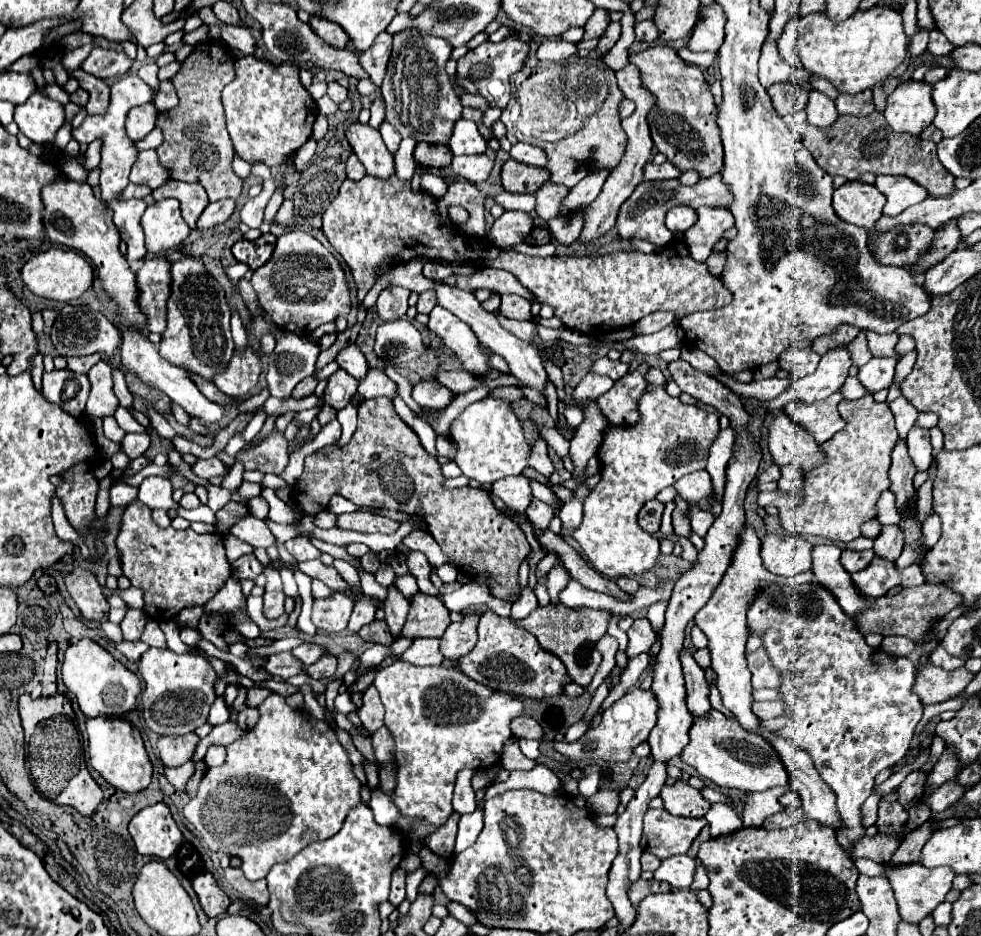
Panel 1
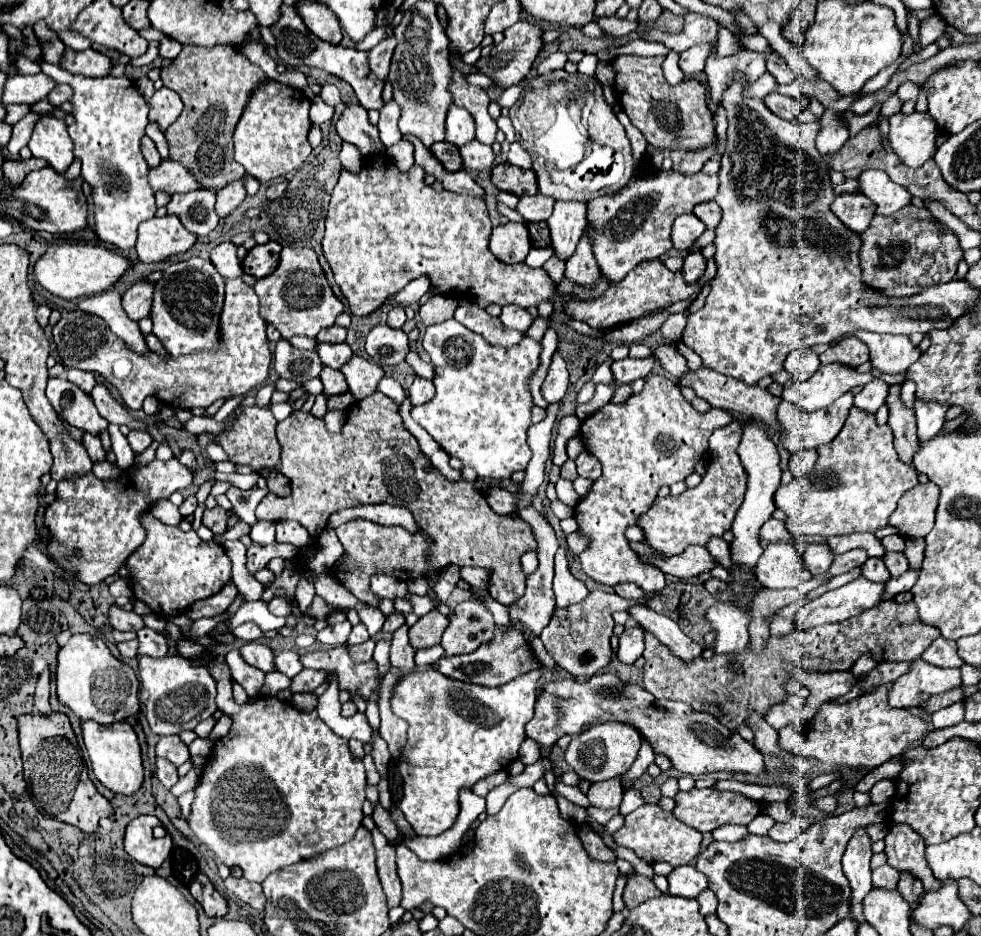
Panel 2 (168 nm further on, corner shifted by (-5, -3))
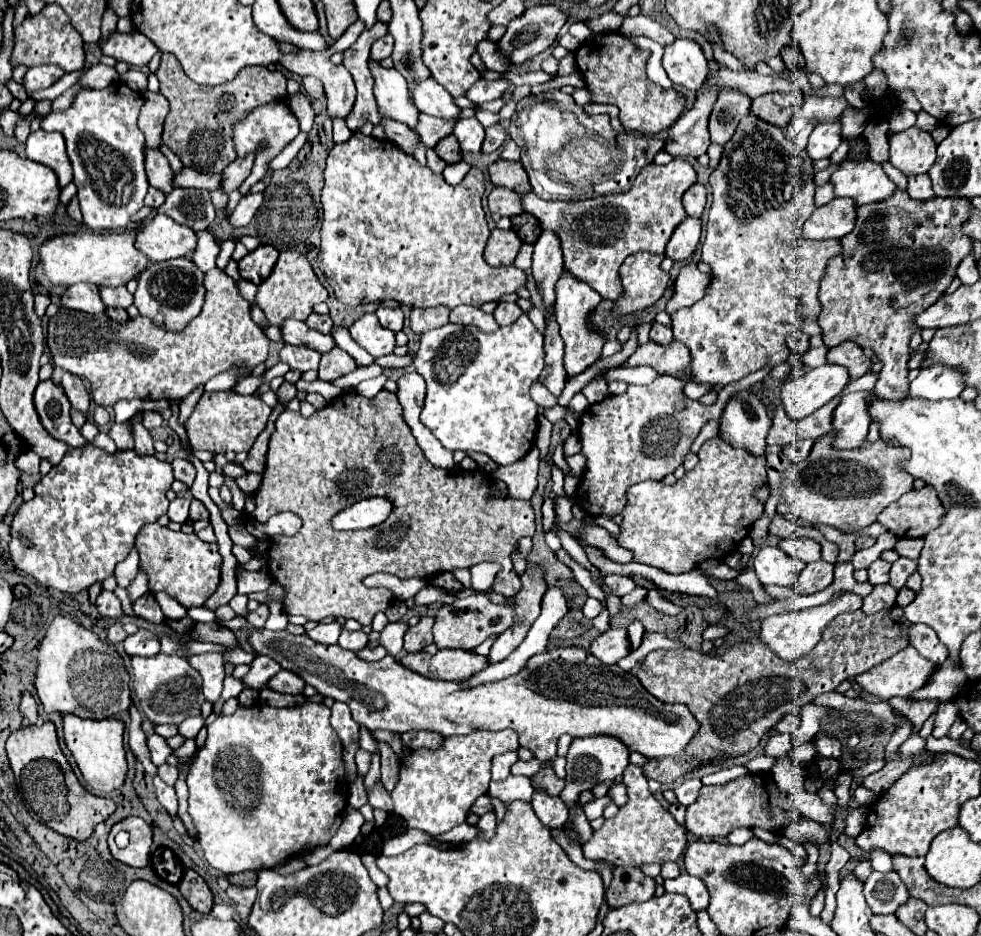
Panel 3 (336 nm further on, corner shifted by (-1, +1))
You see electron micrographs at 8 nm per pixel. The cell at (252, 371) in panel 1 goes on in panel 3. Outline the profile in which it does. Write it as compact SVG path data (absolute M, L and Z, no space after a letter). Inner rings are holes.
M223 270L205 274L207 300L197 320L175 334L157 328L149 318L137 316L129 324L113 324L109 318L93 320L87 314L61 310L49 320L47 346L53 364L91 382L91 396L99 406L113 406L119 400L183 400L195 388L205 386L213 376L241 368L241 378L267 360L269 338L251 320L251 302L245 300L237 284Z

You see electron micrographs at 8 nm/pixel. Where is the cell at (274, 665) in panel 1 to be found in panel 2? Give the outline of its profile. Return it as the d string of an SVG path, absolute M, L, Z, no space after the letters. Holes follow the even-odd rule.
M247 642L241 646L239 654L243 656L243 660L249 664L249 666L255 666L263 672L273 672L273 652L271 648L263 646L263 644L257 644L257 642Z

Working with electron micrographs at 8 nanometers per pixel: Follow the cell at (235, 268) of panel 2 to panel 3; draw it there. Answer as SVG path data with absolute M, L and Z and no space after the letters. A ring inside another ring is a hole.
M207 230L197 232L197 236L199 236L199 244L197 244L197 254L193 256L193 262L197 264L197 268L206 273L216 268L216 260L219 256L219 250L221 250L221 244Z

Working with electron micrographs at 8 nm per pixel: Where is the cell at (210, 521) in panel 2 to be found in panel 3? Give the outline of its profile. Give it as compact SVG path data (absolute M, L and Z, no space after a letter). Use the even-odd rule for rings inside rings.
M191 500L191 512L189 512L189 518L195 522L195 520L209 520L209 510L205 508L203 502L199 500Z

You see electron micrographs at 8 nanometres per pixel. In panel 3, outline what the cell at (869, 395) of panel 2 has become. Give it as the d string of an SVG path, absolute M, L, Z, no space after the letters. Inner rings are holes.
M871 392L845 394L833 412L833 428L837 432L837 448L857 448L869 430L869 396Z

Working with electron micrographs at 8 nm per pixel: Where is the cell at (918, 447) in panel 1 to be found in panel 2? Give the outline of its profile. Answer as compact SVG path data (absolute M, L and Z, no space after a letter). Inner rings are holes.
M915 398L915 414L917 414L917 428L919 428L921 440L933 438L943 428L947 410L949 410L949 404L933 404L933 402Z

